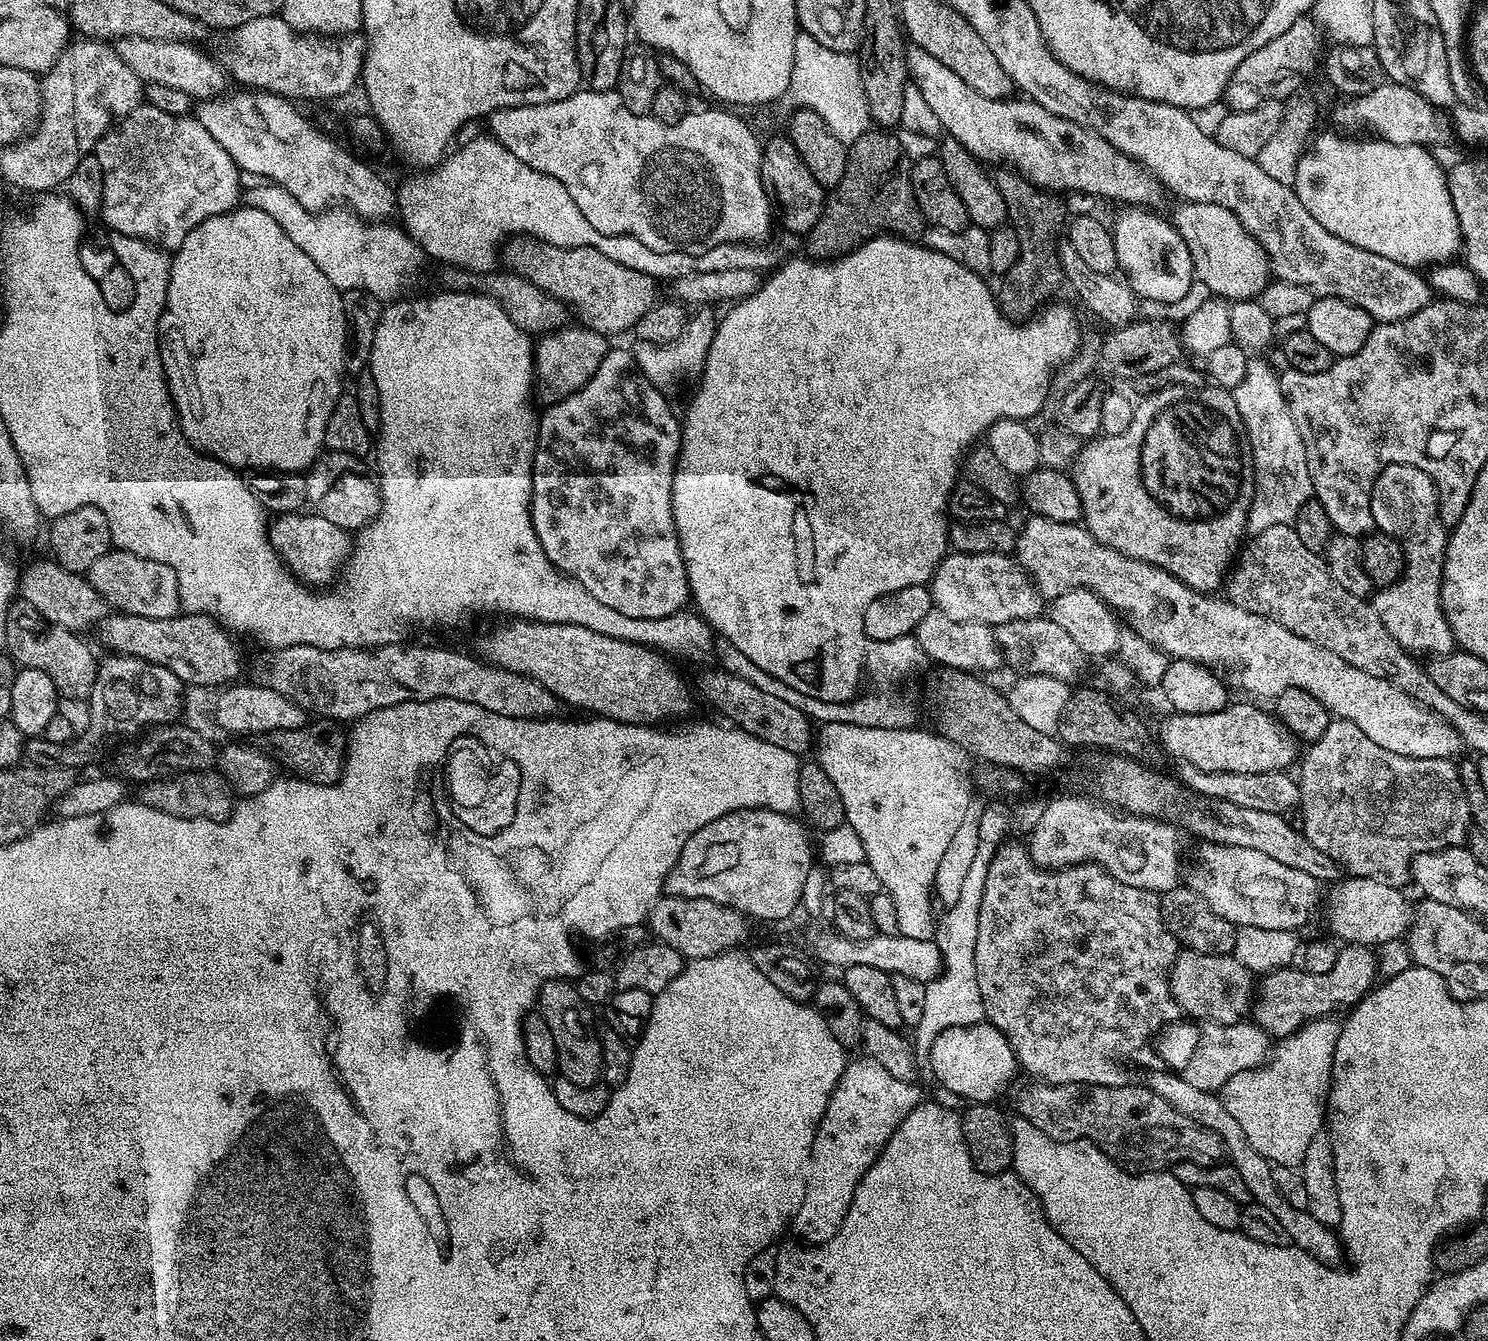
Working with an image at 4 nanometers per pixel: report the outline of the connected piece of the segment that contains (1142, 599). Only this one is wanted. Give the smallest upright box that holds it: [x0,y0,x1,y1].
[1014,515,1466,760]

